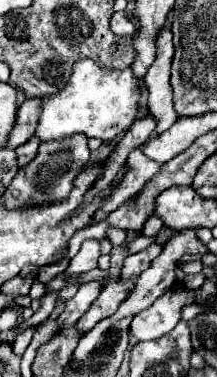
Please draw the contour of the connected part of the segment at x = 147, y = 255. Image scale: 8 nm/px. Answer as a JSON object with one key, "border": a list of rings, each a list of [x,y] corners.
{"border":[[[152,243],[152,245],[146,247],[144,251],[126,257],[126,259],[124,259],[124,265],[122,265],[122,271],[120,271],[120,281],[136,281],[136,279],[140,277],[140,273],[150,267],[152,259],[156,259],[160,251],[162,251],[160,245]]]}

